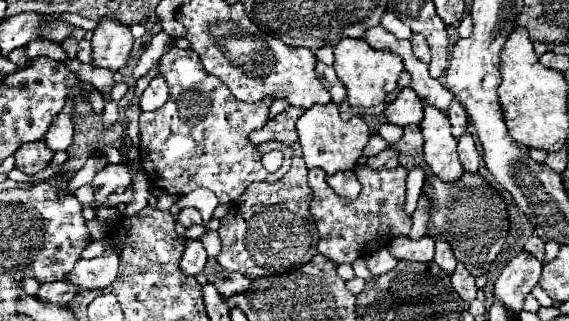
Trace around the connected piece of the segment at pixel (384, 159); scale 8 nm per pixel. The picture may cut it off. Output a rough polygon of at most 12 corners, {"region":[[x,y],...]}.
{"region":[[386,151],[368,157],[368,165],[376,169],[398,167],[400,151]]}

